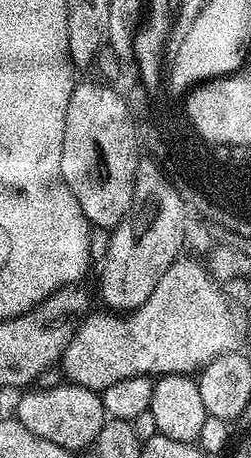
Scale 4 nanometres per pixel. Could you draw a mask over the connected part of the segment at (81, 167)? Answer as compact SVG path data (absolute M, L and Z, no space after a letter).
M108 84L74 86L72 103L69 107L67 144L65 147L65 182L71 187L71 195L79 203L83 215L90 226L116 230L116 225L125 221L125 216L133 209L133 184L137 181L137 151L139 140L134 125L133 113L124 96Z

